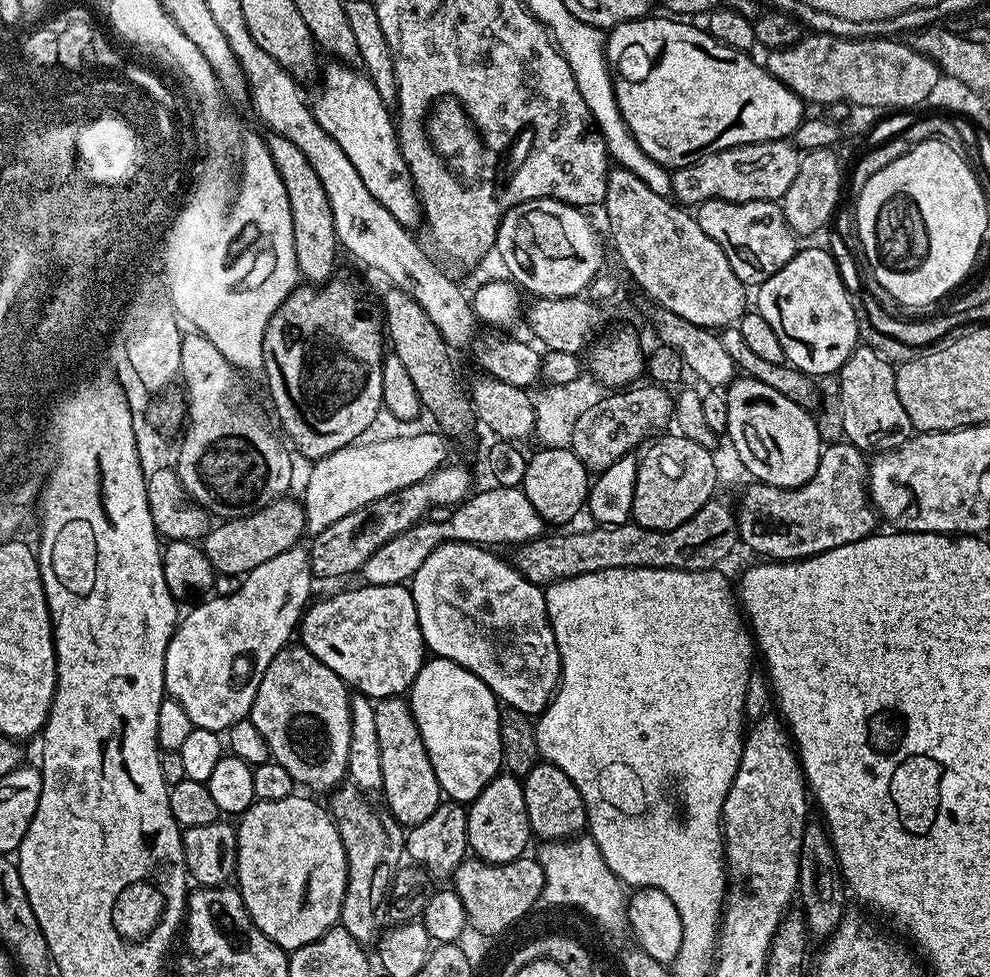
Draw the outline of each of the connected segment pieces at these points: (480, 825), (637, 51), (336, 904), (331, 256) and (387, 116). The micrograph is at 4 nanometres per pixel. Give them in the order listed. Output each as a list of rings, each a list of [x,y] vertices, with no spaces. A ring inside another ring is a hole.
[[[497,774],[485,786],[482,794],[475,796],[467,805],[468,846],[479,859],[488,864],[505,864],[519,860],[529,851],[528,839],[533,839],[530,822],[527,820],[523,786],[517,777]]]
[[[649,14],[642,20],[622,22],[606,36],[608,67],[616,86],[618,110],[634,142],[654,162],[675,170],[734,146],[795,137],[798,126],[806,118],[806,104],[798,94],[771,76],[763,63],[755,64],[748,52],[720,44],[703,27],[695,28],[692,25],[695,23],[664,16]]]
[[[293,794],[282,802],[256,800],[239,817],[236,831],[235,879],[240,880],[238,891],[244,900],[252,921],[276,943],[279,948],[291,950],[314,942],[340,919],[340,907],[348,881],[348,863],[342,838],[336,829],[331,811],[315,804],[308,794]]]
[[[272,134],[267,137],[266,143],[270,150],[270,158],[274,158],[274,166],[286,186],[286,196],[290,198],[290,212],[294,222],[296,271],[309,285],[326,284],[333,279],[332,271],[336,268],[336,252],[338,253],[330,198],[326,198],[326,190],[318,174],[314,174],[314,166],[306,162],[306,154],[302,154],[302,150],[294,146],[294,142]]]
[[[343,62],[328,63],[332,64],[326,65],[325,68],[323,65],[322,68],[324,81],[320,84],[320,93],[314,98],[311,97],[310,100],[310,107],[318,126],[322,126],[322,130],[326,130],[326,134],[330,134],[330,138],[334,138],[334,142],[338,142],[338,146],[342,146],[342,150],[346,153],[346,158],[350,158],[354,170],[358,170],[366,190],[370,190],[370,194],[374,194],[374,198],[378,198],[378,202],[382,202],[382,206],[386,206],[386,210],[390,210],[390,214],[394,214],[394,218],[398,218],[402,227],[409,230],[415,229],[415,224],[421,223],[422,220],[420,197],[416,194],[412,175],[402,158],[400,142],[396,139],[394,116],[389,105],[382,102],[378,90],[374,90],[374,82],[370,82],[370,78],[365,76],[363,71]]]

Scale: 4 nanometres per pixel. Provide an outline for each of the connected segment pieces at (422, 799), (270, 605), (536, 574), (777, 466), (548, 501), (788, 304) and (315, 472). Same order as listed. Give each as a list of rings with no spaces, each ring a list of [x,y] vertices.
[[[403,695],[375,701],[374,719],[378,729],[378,746],[382,753],[382,797],[387,811],[405,829],[418,826],[438,810],[442,802],[440,783],[430,766],[430,754],[422,742],[418,722],[414,722],[412,705]]]
[[[299,544],[256,566],[245,575],[244,586],[237,592],[209,597],[210,600],[201,601],[202,604],[181,617],[166,650],[164,689],[190,715],[193,727],[223,733],[234,722],[249,717],[267,666],[289,645],[291,634],[293,637],[311,603],[312,580],[311,549]]]
[[[721,498],[708,500],[682,526],[674,526],[674,530],[650,530],[641,524],[629,522],[611,526],[592,526],[589,532],[568,532],[565,536],[545,534],[537,540],[527,540],[515,549],[514,567],[530,582],[547,586],[557,584],[560,580],[574,578],[578,574],[590,574],[598,570],[614,570],[615,568],[673,568],[674,570],[706,570],[716,568],[720,563],[738,548],[738,533],[736,531],[736,514],[733,505],[727,504]]]
[[[745,374],[727,385],[726,399],[726,436],[738,450],[753,481],[779,488],[797,488],[814,478],[822,443],[820,444],[820,428],[809,409],[796,405],[785,394]]]
[[[571,447],[544,448],[527,457],[522,485],[530,506],[544,519],[545,525],[568,524],[579,512],[585,511],[590,487],[590,473],[574,455]]]
[[[801,247],[795,256],[778,270],[764,284],[759,285],[754,292],[754,308],[770,322],[774,334],[778,334],[778,342],[782,342],[784,359],[789,365],[797,368],[813,378],[839,373],[840,368],[857,348],[858,337],[861,335],[856,325],[854,309],[850,306],[850,288],[844,285],[840,277],[840,268],[836,260],[824,248]]]
[[[436,430],[364,443],[357,442],[339,448],[334,454],[324,456],[311,465],[302,504],[305,523],[313,535],[321,533],[326,526],[333,525],[346,514],[364,508],[394,490],[420,482],[422,478],[443,467],[449,459],[449,441]]]

